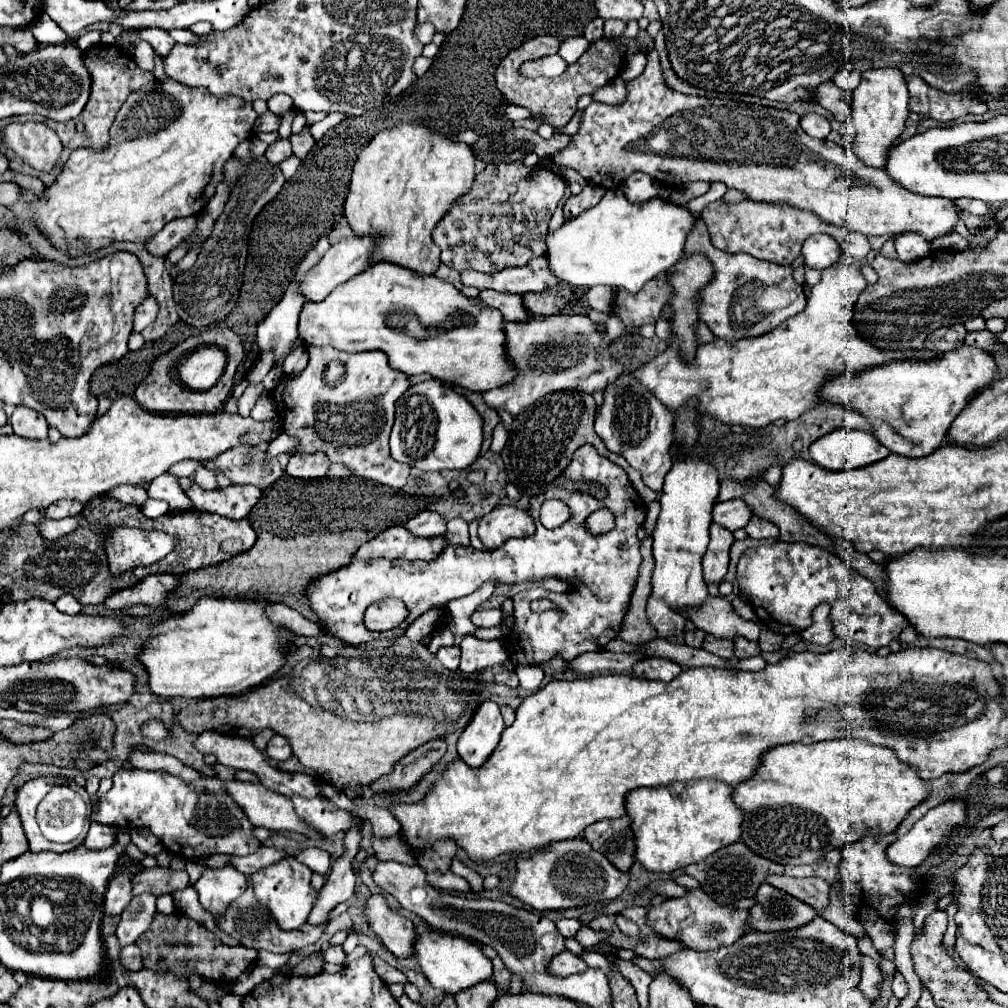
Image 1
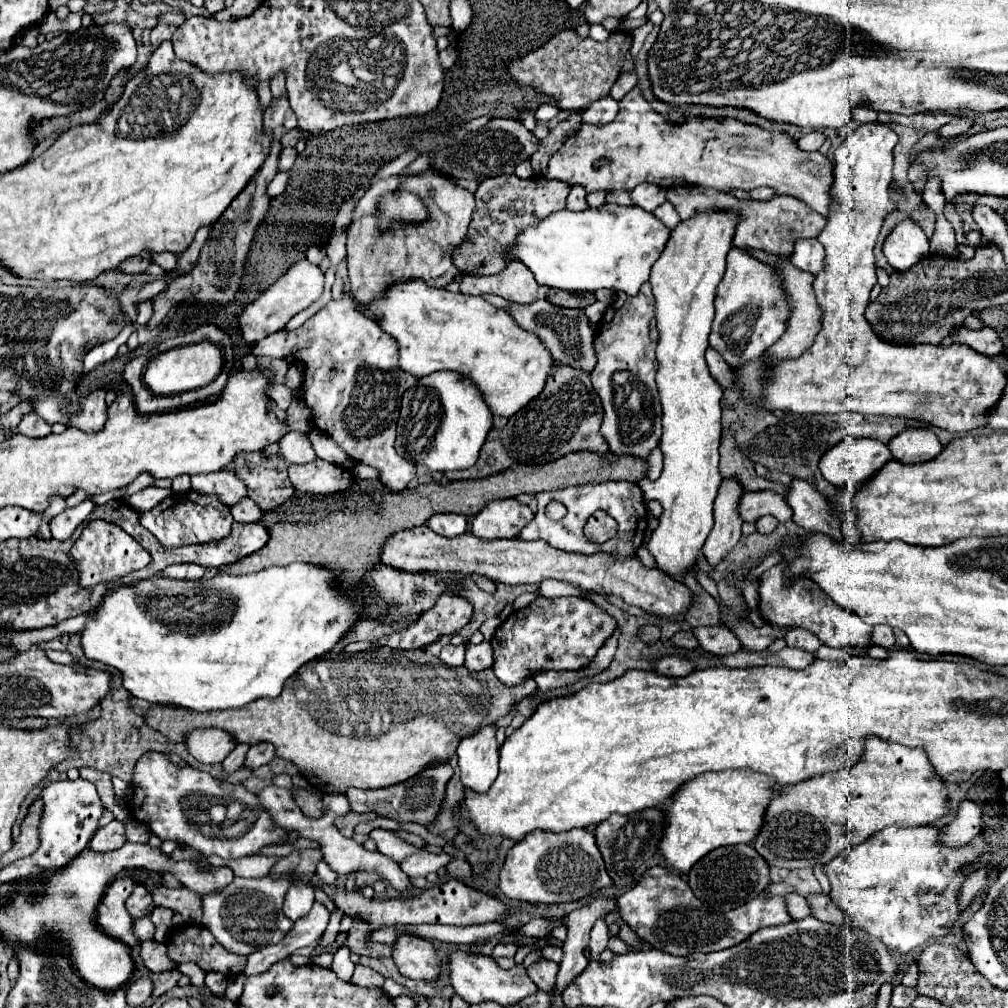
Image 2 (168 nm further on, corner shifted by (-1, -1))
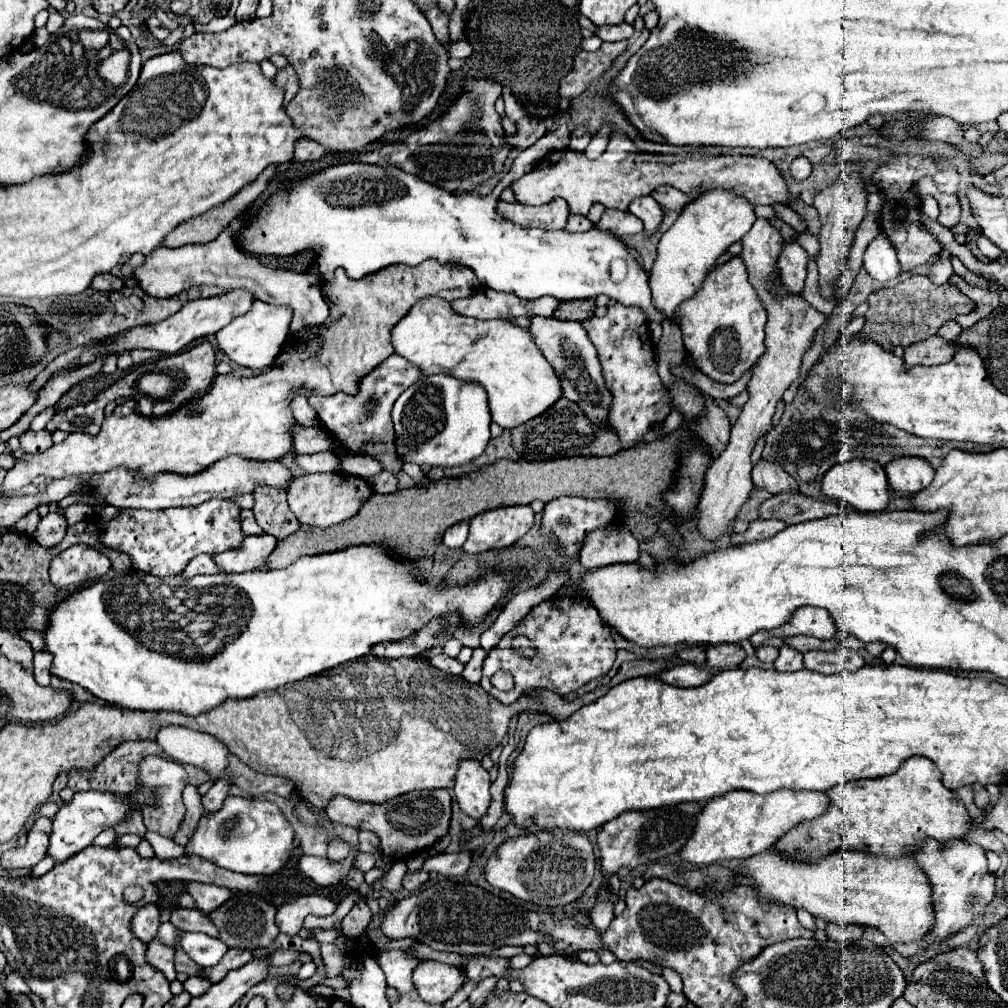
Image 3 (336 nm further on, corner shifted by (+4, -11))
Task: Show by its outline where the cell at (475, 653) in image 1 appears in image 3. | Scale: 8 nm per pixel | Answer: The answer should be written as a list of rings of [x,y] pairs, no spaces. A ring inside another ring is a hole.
[[[476,648],[470,662],[464,666],[464,672],[462,676],[472,682],[472,684],[478,684],[480,678],[482,678],[482,660],[486,658],[486,650],[484,648]]]

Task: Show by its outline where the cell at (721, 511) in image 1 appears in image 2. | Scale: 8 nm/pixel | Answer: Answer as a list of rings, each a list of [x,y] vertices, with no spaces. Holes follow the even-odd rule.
[[[757,490],[743,494],[739,502],[739,514],[743,522],[755,522],[765,514],[773,514],[777,520],[787,522],[793,516],[787,500],[773,490]]]

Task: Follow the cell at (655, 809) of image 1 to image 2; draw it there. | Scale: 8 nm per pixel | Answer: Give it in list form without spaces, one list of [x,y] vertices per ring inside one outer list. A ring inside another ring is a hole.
[[[755,770],[701,774],[701,778],[687,782],[663,808],[669,814],[669,830],[665,830],[665,838],[661,840],[659,848],[667,864],[679,872],[689,872],[699,858],[719,846],[755,842],[765,818],[765,810],[779,790],[779,784],[771,776]]]

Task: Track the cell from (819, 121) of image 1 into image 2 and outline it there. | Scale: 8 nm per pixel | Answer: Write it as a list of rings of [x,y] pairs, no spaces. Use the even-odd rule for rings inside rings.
[[[809,132],[809,134],[805,134],[797,142],[797,148],[805,150],[805,152],[815,152],[815,150],[819,150],[823,146],[823,142],[825,142],[825,134],[821,134],[821,132]]]

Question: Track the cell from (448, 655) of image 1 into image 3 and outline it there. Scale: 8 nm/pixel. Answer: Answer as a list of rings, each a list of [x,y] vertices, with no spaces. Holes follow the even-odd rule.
[[[438,654],[438,656],[434,656],[434,658],[430,660],[430,664],[432,664],[434,668],[446,672],[446,674],[452,674],[452,676],[462,674],[462,668],[464,668],[456,658],[450,658],[450,656],[446,656],[446,654]]]

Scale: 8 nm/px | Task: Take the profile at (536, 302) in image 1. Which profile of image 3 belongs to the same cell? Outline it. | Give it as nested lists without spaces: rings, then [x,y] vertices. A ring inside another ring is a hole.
[[[588,298],[588,300],[560,302],[558,308],[556,308],[556,312],[554,312],[554,318],[584,322],[584,320],[588,320],[588,318],[594,316],[594,308],[596,308],[596,302],[592,298]]]

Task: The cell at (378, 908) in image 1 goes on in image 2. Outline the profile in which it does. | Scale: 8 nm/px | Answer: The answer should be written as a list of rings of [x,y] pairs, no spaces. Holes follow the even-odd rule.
[[[403,936],[393,946],[393,962],[403,976],[425,982],[433,982],[439,978],[441,958],[437,956],[435,946],[429,940],[417,936]]]

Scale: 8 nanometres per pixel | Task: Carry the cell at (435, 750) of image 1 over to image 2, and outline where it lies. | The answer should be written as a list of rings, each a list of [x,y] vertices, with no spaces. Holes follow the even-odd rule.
[[[449,764],[445,766],[431,766],[429,770],[423,770],[421,774],[409,778],[403,784],[397,786],[389,786],[389,788],[381,788],[381,790],[359,790],[359,788],[349,788],[345,792],[349,804],[351,804],[351,812],[363,814],[363,812],[375,812],[383,818],[391,818],[397,822],[417,822],[423,826],[429,826],[435,822],[439,810],[441,810],[441,802],[445,798],[445,786],[449,782],[449,778],[453,776],[453,768]]]

